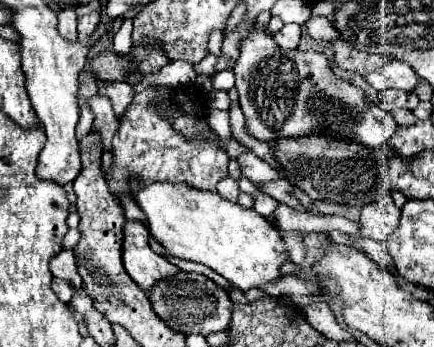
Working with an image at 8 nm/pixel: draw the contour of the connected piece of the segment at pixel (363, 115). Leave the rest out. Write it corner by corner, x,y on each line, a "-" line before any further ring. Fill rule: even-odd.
253,28
251,36
241,44
233,72
249,134
257,140
279,142
285,138
325,134
367,148
381,148
397,130
397,122
389,112
371,102
361,88
333,74
325,54
301,50
301,54
295,56
295,50
283,50
267,32
257,28
-
311,98
319,102
319,108
309,106

